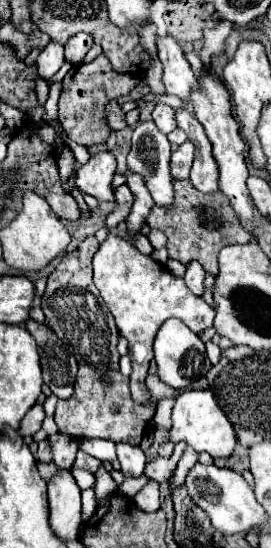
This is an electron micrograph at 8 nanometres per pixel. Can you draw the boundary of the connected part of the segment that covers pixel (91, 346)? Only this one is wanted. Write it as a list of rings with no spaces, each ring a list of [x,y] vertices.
[[[87,237],[72,252],[68,253],[56,271],[48,277],[46,293],[42,297],[42,311],[46,315],[46,325],[62,339],[68,351],[78,361],[78,375],[74,383],[74,393],[70,399],[58,399],[54,421],[60,433],[74,439],[110,439],[114,443],[124,441],[130,445],[140,445],[142,433],[156,413],[156,406],[164,397],[174,397],[174,389],[163,383],[159,377],[148,375],[146,387],[151,395],[150,402],[138,405],[130,397],[128,379],[118,369],[118,329],[112,313],[104,305],[98,289],[92,285],[92,257],[100,243],[96,237]]]

